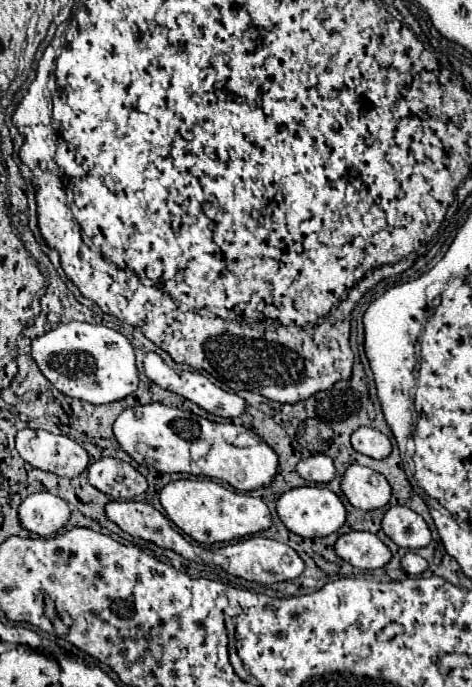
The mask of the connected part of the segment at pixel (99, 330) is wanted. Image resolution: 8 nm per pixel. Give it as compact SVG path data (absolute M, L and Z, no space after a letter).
M67 323L37 337L31 347L41 373L65 395L93 405L113 403L138 389L139 374L134 348L119 331L105 325Z

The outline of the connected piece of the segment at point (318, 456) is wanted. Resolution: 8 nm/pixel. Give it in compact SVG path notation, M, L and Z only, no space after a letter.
M315 453L307 459L301 459L297 465L297 473L305 479L305 481L315 481L315 483L329 483L335 477L335 465L333 459L323 455L323 453Z

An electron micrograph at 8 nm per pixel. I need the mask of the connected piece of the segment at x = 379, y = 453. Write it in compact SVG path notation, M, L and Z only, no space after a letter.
M361 427L351 435L351 443L353 449L373 457L373 459L385 459L391 453L391 441L387 435L383 435L381 431L373 429L373 427Z

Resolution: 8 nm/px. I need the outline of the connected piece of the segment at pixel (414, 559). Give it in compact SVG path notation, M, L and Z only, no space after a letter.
M411 551L401 559L401 565L403 565L403 569L405 569L407 573L411 573L411 575L421 575L421 573L427 569L427 561L425 561L421 555L411 553Z

